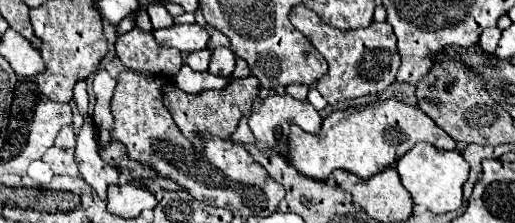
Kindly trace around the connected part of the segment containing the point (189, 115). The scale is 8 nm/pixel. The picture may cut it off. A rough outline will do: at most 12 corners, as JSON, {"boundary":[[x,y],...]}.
{"boundary":[[257,77],[231,79],[225,91],[185,95],[165,87],[181,133],[231,137],[259,95]]}

